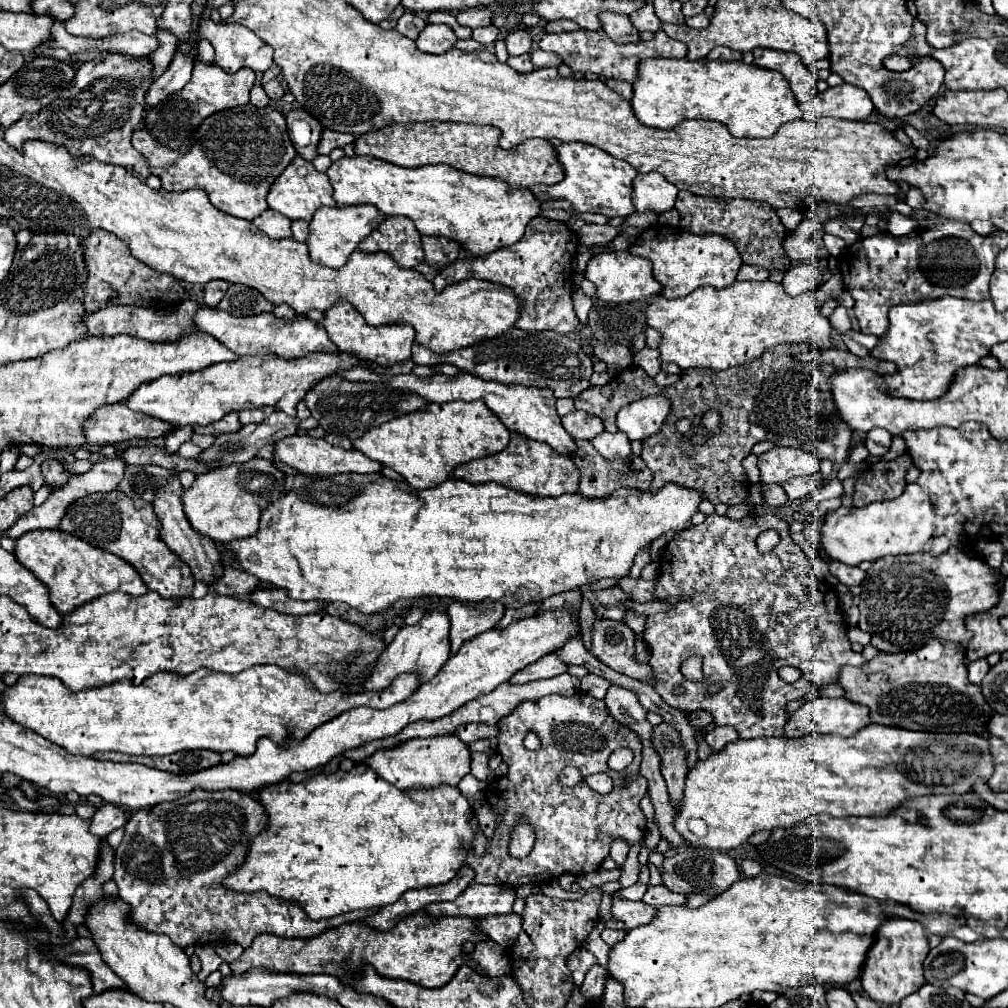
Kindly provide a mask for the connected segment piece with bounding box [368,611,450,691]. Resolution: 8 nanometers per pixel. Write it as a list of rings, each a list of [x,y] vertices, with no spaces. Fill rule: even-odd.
[[[428,611],[418,623],[404,625],[396,633],[390,647],[388,644],[386,651],[382,653],[382,673],[370,675],[368,681],[370,681],[372,689],[376,691],[376,689],[390,687],[392,681],[402,673],[416,673],[420,683],[426,683],[432,677],[436,677],[440,667],[448,661],[448,651],[450,651],[448,631],[450,631],[450,619],[446,619],[446,613],[440,613],[440,611]]]

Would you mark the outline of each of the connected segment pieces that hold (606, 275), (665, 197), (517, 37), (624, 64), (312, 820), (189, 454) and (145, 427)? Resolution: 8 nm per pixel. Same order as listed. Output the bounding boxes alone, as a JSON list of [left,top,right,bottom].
[[584,251,662,303],[632,173,678,213],[504,29,532,57],[538,29,686,83],[224,763,482,919],[176,441,202,458],[84,403,170,443]]

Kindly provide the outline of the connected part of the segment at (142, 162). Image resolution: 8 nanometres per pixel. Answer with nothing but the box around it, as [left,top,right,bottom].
[4,53,154,179]

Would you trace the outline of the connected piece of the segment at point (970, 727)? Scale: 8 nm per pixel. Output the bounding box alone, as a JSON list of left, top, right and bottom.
[838,643,994,735]

